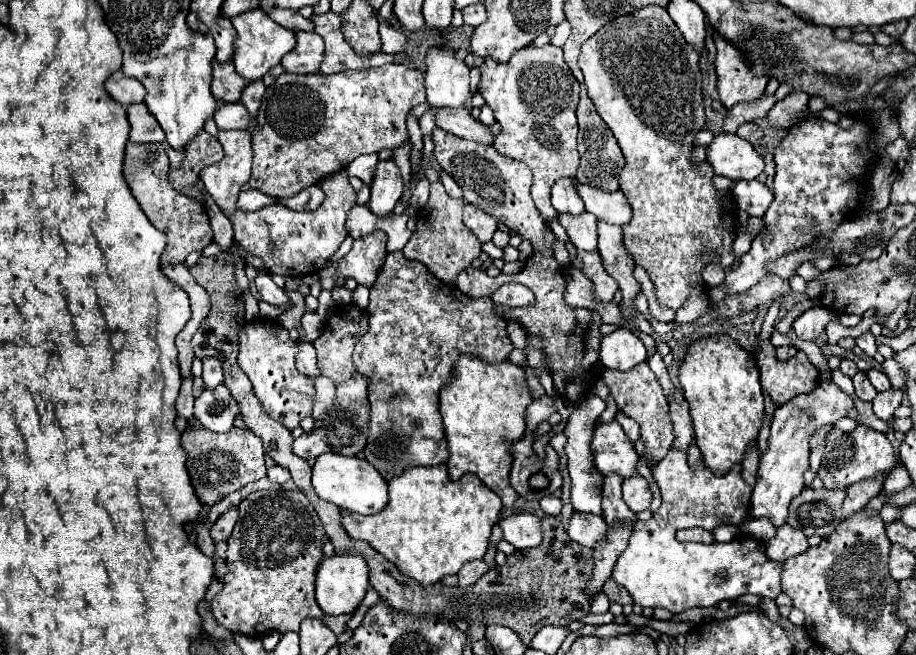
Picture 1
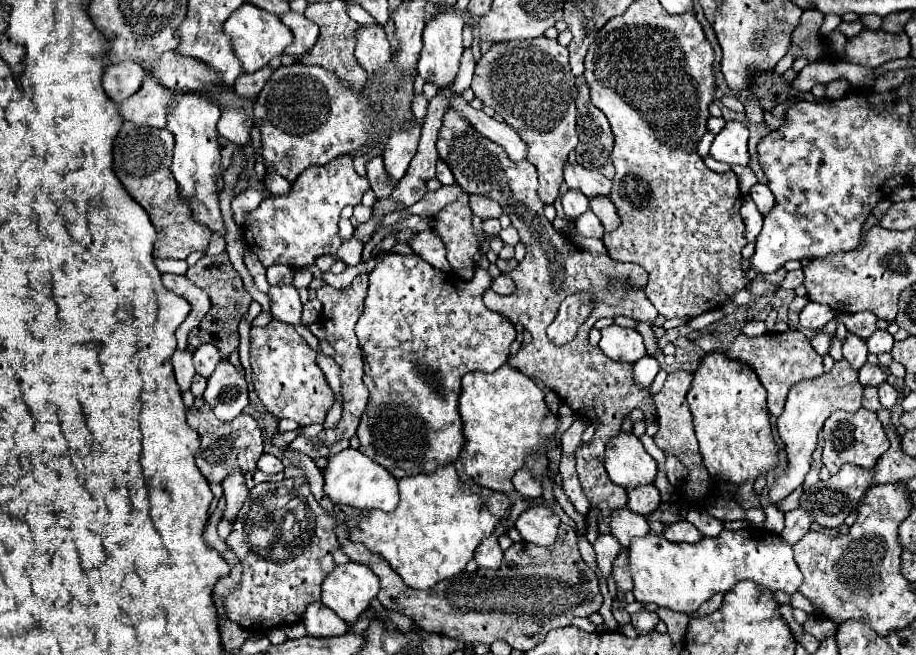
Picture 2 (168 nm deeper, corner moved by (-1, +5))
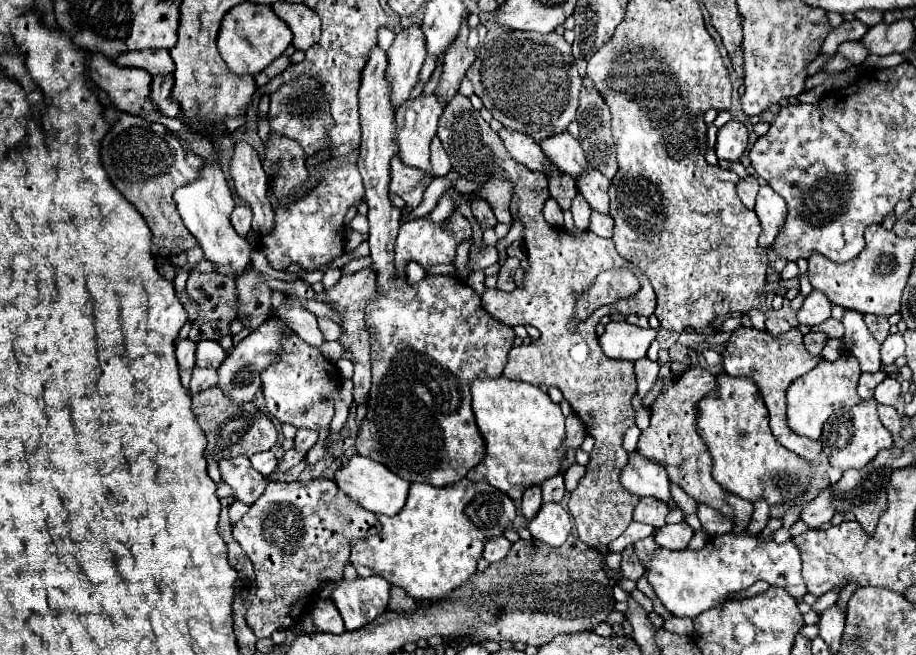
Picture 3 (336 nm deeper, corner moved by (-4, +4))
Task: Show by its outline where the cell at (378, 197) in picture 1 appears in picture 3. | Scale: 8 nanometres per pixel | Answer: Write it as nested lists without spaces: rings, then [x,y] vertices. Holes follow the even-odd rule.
[[[433,93],[405,101],[395,113],[401,161],[405,165],[419,167],[429,175],[433,175],[429,163],[429,143],[435,137],[443,107],[445,103],[439,103],[439,97]]]

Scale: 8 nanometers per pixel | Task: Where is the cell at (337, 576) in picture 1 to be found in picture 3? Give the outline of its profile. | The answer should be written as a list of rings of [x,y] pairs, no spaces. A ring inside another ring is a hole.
[[[357,577],[355,581],[337,581],[331,599],[335,601],[347,631],[361,629],[387,611],[391,583],[383,577]]]

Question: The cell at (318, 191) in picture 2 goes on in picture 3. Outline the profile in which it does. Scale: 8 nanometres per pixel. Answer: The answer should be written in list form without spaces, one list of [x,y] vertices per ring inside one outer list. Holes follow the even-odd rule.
[[[347,163],[337,167],[335,171],[327,171],[321,183],[301,199],[287,205],[279,205],[275,209],[273,231],[259,239],[259,247],[267,255],[271,267],[287,269],[291,263],[297,263],[305,271],[315,271],[321,265],[343,255],[345,253],[343,217],[351,205],[363,199],[363,193],[365,193],[363,179],[359,175],[357,165]]]

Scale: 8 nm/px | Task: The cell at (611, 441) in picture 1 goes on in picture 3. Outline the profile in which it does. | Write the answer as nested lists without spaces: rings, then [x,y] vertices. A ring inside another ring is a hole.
[[[637,451],[629,455],[629,463],[621,473],[621,483],[629,493],[639,497],[655,497],[665,503],[671,499],[671,481],[667,479],[667,471],[659,463],[647,461]]]

